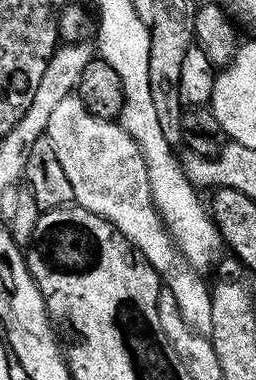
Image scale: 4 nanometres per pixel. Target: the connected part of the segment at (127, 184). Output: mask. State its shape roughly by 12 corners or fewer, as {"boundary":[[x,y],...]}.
{"boundary":[[61,98],[45,133],[74,203],[146,258],[194,332],[208,281],[171,241],[139,144]]}

